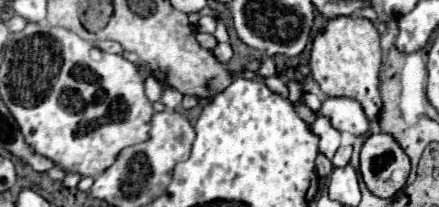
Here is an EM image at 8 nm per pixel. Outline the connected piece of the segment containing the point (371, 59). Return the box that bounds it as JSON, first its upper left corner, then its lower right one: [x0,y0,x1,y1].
[309,16,381,102]

